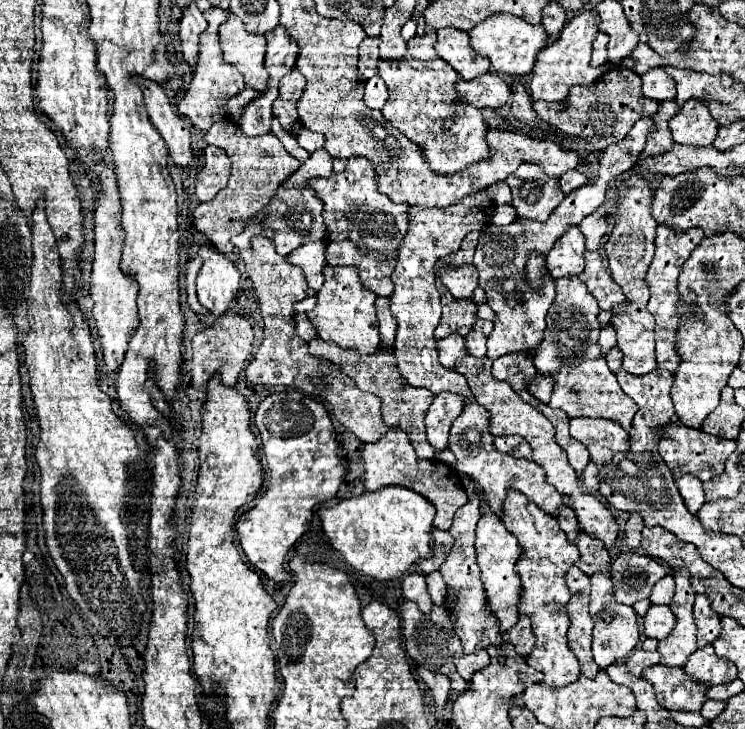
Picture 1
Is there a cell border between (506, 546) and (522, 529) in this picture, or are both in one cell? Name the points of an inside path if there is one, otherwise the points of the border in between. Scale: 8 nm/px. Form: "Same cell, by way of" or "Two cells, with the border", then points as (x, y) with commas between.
Two cells, with the border (501, 519), (507, 531), (517, 538), (522, 549), (521, 556), (515, 563), (515, 571), (521, 580), (519, 600), (516, 604), (520, 616)

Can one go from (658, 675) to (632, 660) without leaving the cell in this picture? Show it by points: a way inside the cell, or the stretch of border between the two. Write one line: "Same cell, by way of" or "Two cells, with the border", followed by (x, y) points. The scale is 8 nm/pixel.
Two cells, with the border (641, 677), (642, 672), (646, 670), (647, 667), (652, 667), (659, 664)

